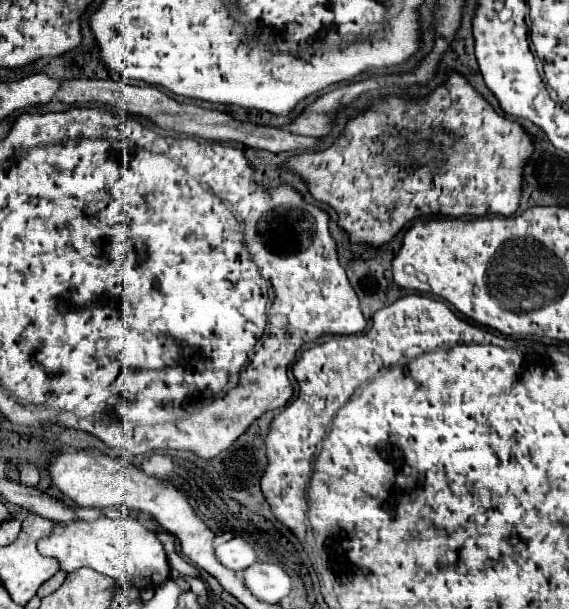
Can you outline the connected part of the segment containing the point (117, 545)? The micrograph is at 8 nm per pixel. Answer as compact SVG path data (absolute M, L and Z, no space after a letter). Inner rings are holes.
M131 518L73 520L69 524L59 524L55 532L37 542L37 548L41 554L55 558L65 574L87 566L103 576L115 578L121 588L155 590L171 578L171 568L157 534Z

